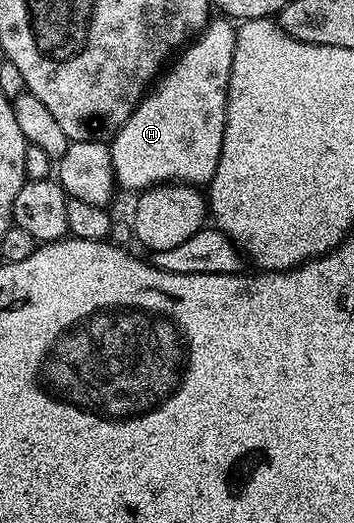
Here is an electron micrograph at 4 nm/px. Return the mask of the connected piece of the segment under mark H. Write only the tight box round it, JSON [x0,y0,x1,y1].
[110,17,236,192]

